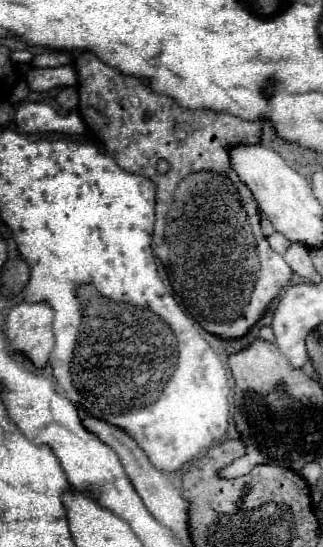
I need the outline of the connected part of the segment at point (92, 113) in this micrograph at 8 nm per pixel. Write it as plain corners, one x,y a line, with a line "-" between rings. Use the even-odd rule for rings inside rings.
82,52
76,62
74,62
74,68
78,72
78,90
80,90
80,112
84,114
84,120
88,124
88,128
98,136
98,140
104,144
106,152
116,160
116,164
126,170
126,172
132,172
132,174
142,174
142,176
148,176
154,184
156,184
156,224
154,224
154,236
152,236
152,250
156,252
156,256
162,260
164,268
166,268
166,274
168,274
168,280
170,280
170,286
174,288
174,294
180,298
182,306
186,308
186,312
208,332
208,334
214,334
222,340
238,340
242,336
246,336
250,332
250,328
266,314
270,302
280,294
280,288
288,284
288,280
292,278
292,270
290,266
284,262
284,258
280,254
276,254
266,236
262,234
262,228
260,228
260,214
258,214
258,202
254,200
252,192
248,190
248,186
238,178
238,174
232,170
232,164
230,164
230,150
234,146
240,146
240,144
260,144
262,140
262,122
250,122
250,120
242,120
242,118
236,118
232,114
226,114
226,112
214,112
214,110
206,110
206,108
200,108
200,110
188,110
180,104
176,104
174,98
166,96
166,94
156,94
150,84
146,80
140,80
136,76
126,76
122,74
118,68
112,68
108,64
104,64
102,60
98,60
92,52
-
160,160
166,160
170,164
170,170
166,174
158,174
156,172
156,164

